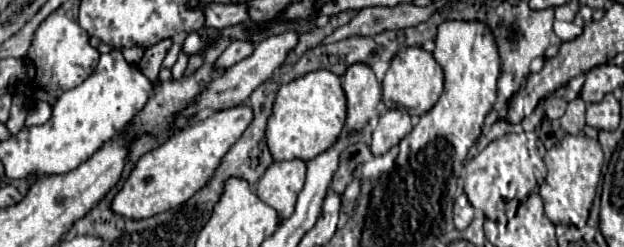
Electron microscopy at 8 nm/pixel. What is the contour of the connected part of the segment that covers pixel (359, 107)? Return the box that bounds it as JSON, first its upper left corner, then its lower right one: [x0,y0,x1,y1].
[342,63,382,131]

